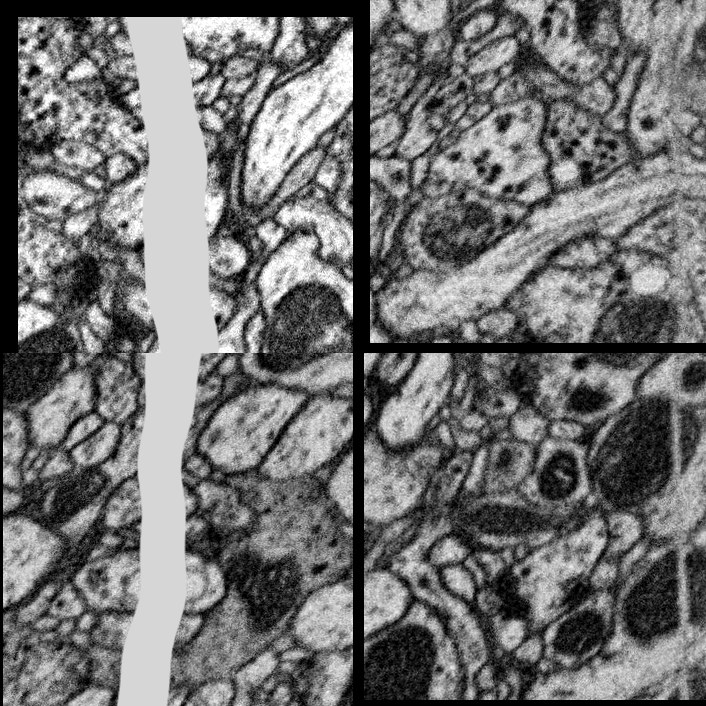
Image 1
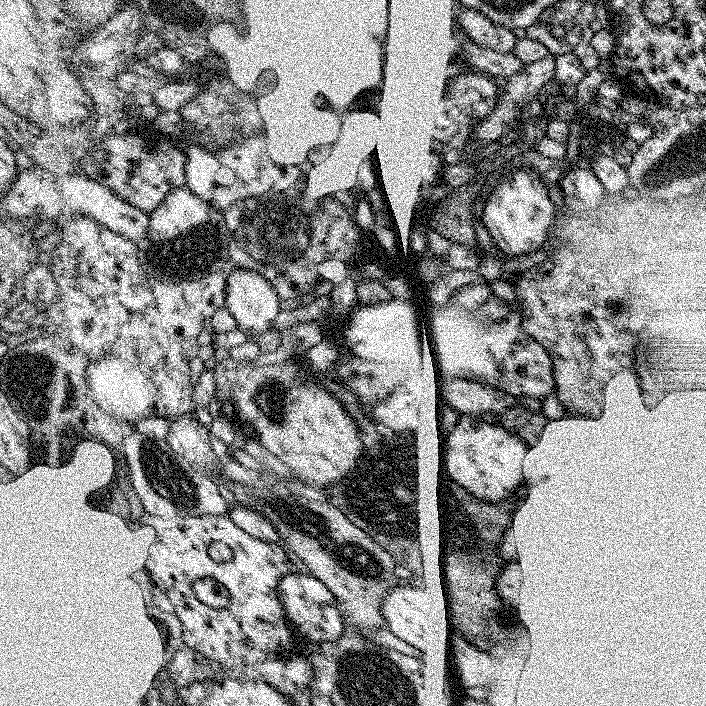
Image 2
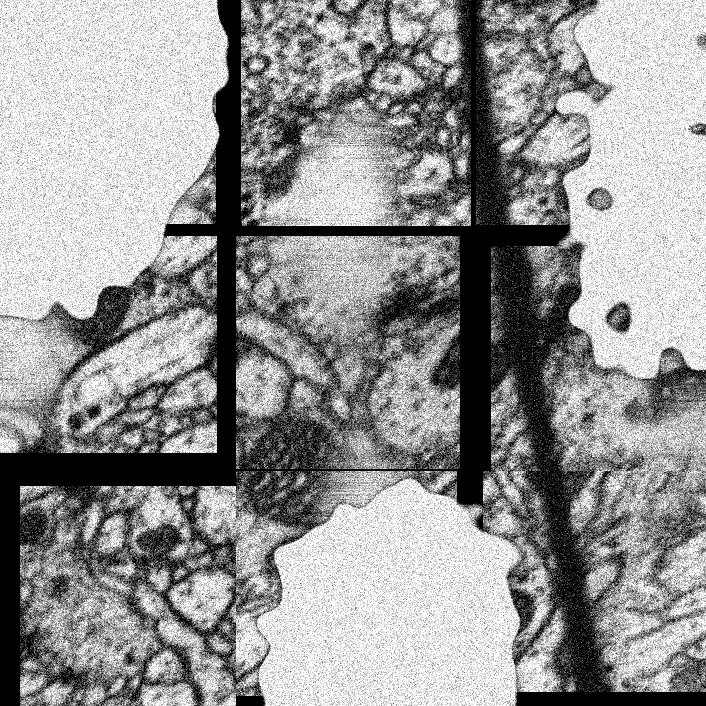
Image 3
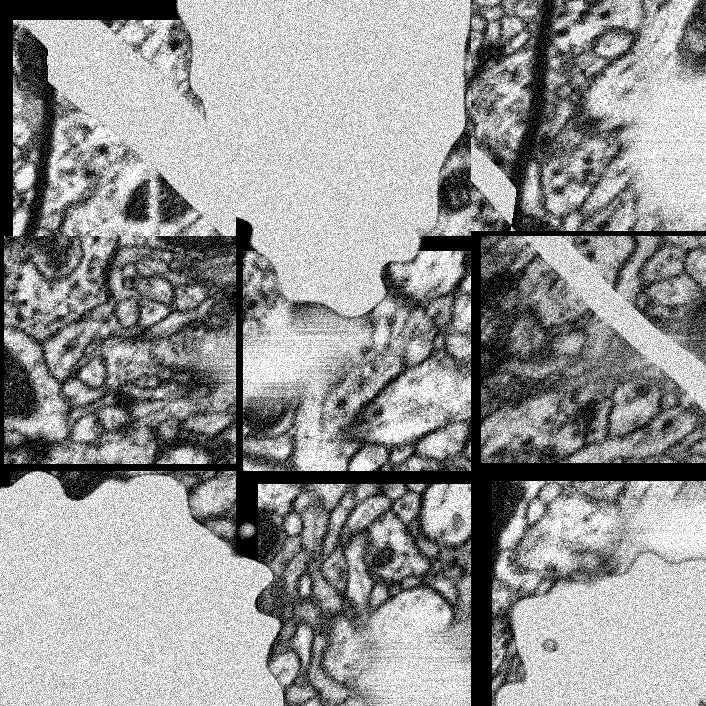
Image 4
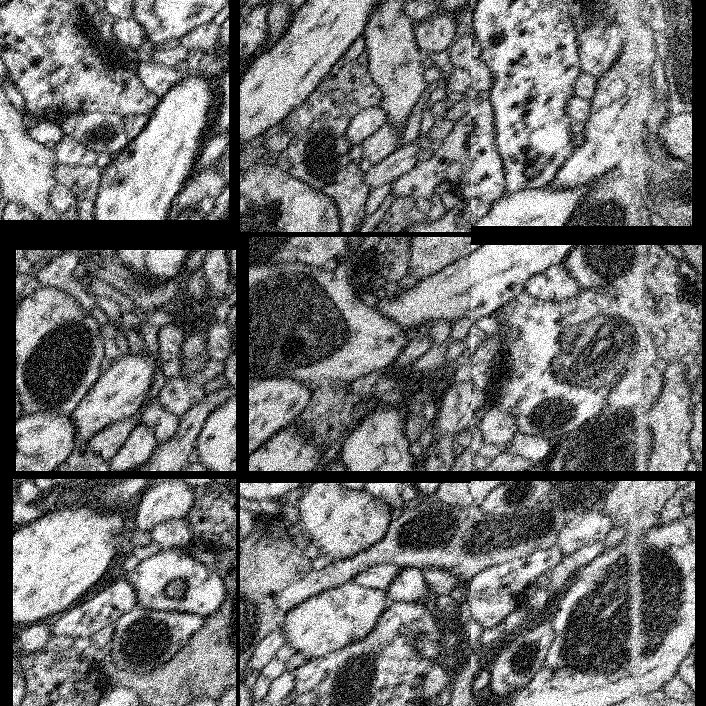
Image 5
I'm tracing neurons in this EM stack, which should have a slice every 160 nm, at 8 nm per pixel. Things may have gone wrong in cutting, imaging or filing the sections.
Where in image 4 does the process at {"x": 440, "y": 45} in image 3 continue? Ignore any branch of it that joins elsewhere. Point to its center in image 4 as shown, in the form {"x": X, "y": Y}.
{"x": 681, "y": 291}

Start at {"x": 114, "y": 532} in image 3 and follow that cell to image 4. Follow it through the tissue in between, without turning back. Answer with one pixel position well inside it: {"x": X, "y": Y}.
{"x": 363, "y": 514}

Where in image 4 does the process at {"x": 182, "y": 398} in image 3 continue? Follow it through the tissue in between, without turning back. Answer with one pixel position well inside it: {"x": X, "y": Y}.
{"x": 446, "y": 443}

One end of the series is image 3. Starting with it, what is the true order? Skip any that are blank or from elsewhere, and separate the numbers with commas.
3, 4, 2, 1, 5

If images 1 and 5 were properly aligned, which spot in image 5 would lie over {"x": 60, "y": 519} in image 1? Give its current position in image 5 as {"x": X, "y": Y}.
{"x": 92, "y": 528}

